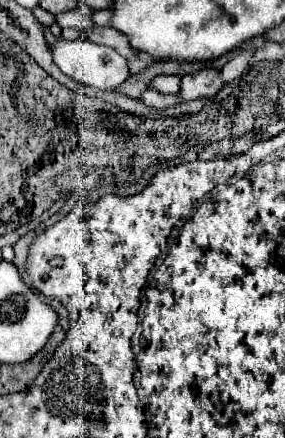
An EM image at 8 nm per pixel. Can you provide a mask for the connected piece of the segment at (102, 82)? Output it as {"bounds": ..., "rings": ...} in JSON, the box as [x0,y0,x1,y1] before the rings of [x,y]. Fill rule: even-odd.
{"bounds":[52,39,130,89],"rings":[[[76,39],[76,41],[58,41],[54,47],[52,47],[52,53],[54,53],[54,63],[58,65],[58,69],[72,77],[74,81],[80,81],[84,85],[90,85],[90,87],[98,87],[98,89],[116,89],[120,87],[130,71],[128,71],[128,61],[114,49],[114,47],[106,47],[106,45],[98,45],[98,43],[92,43],[90,39]]]}

